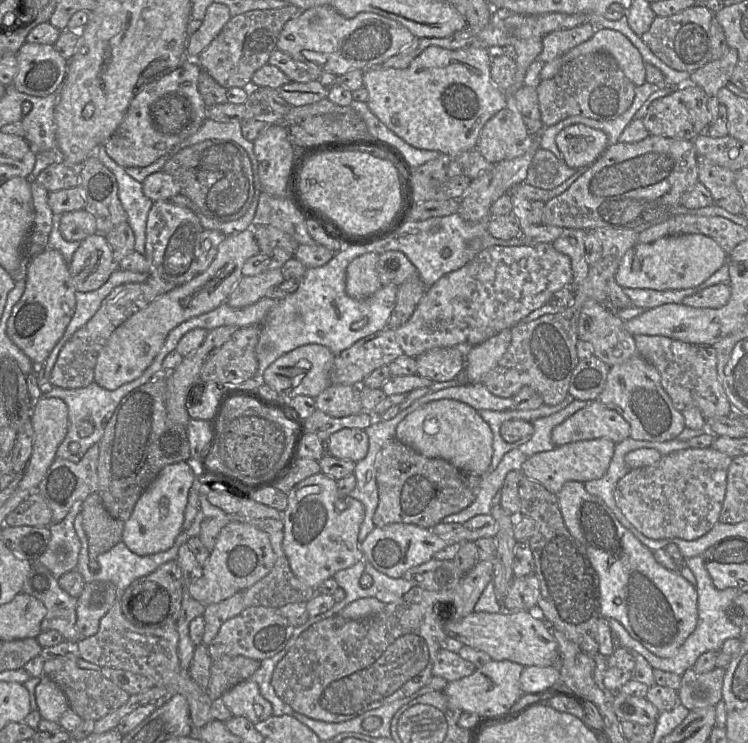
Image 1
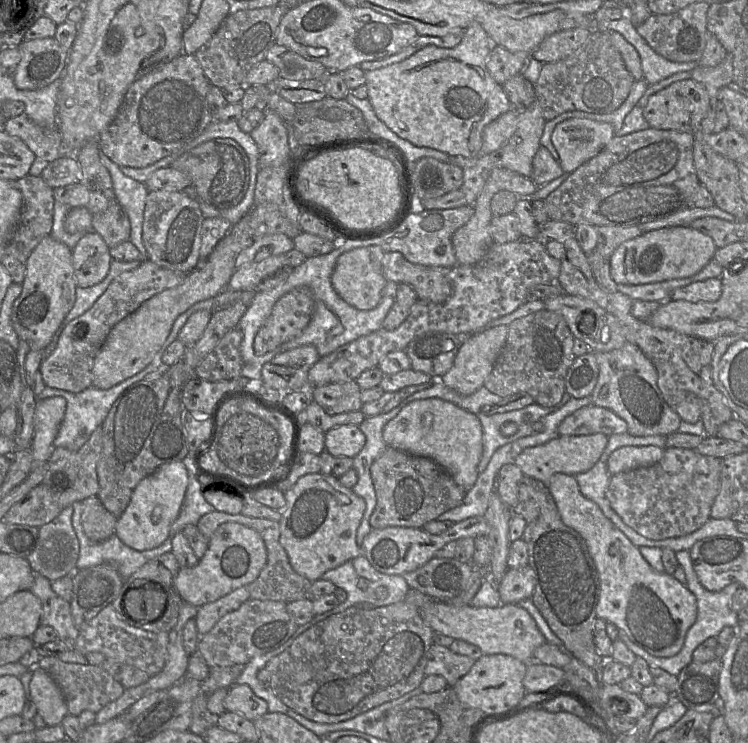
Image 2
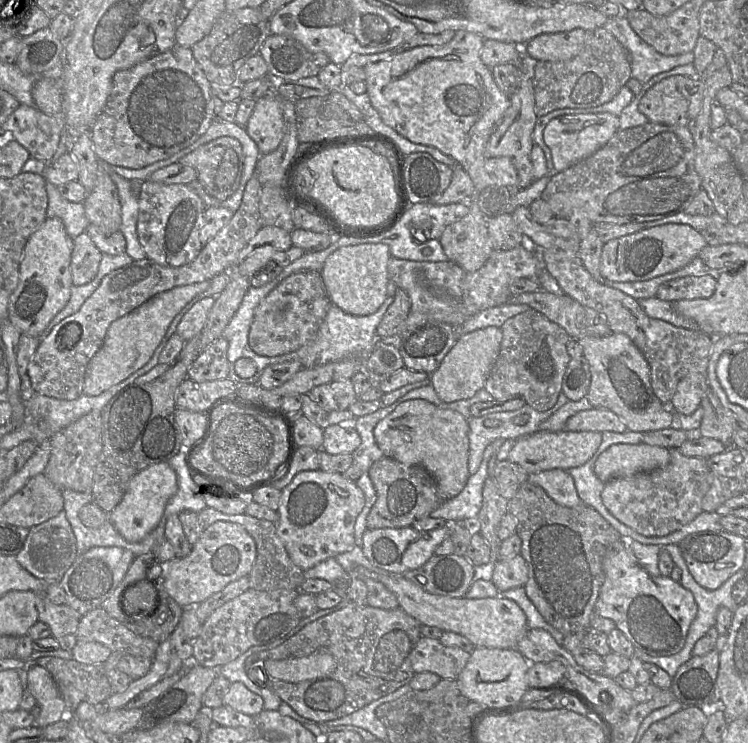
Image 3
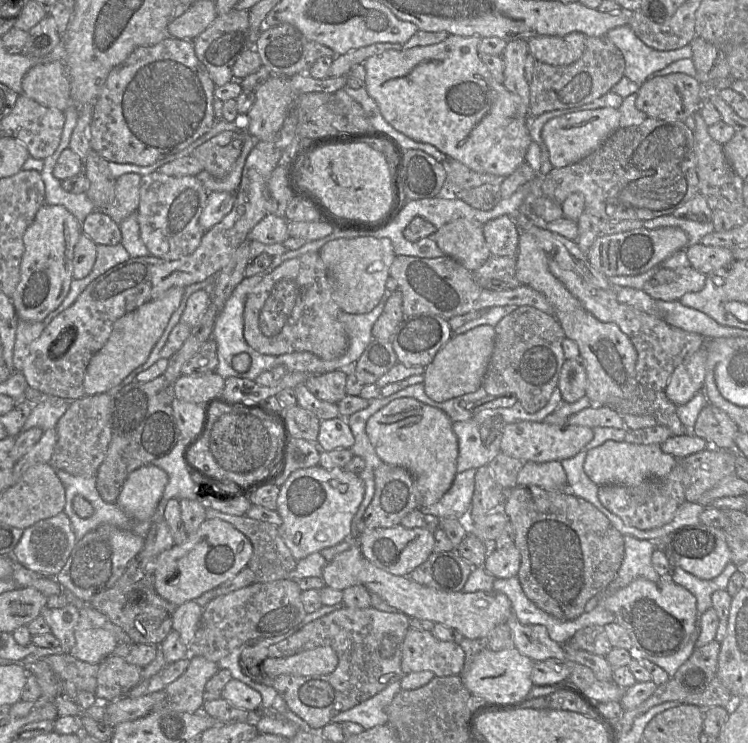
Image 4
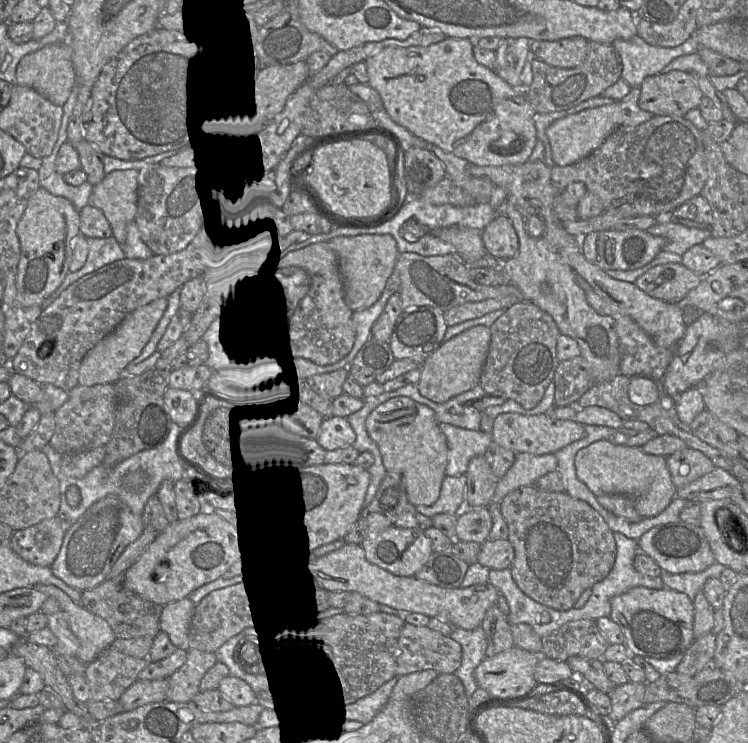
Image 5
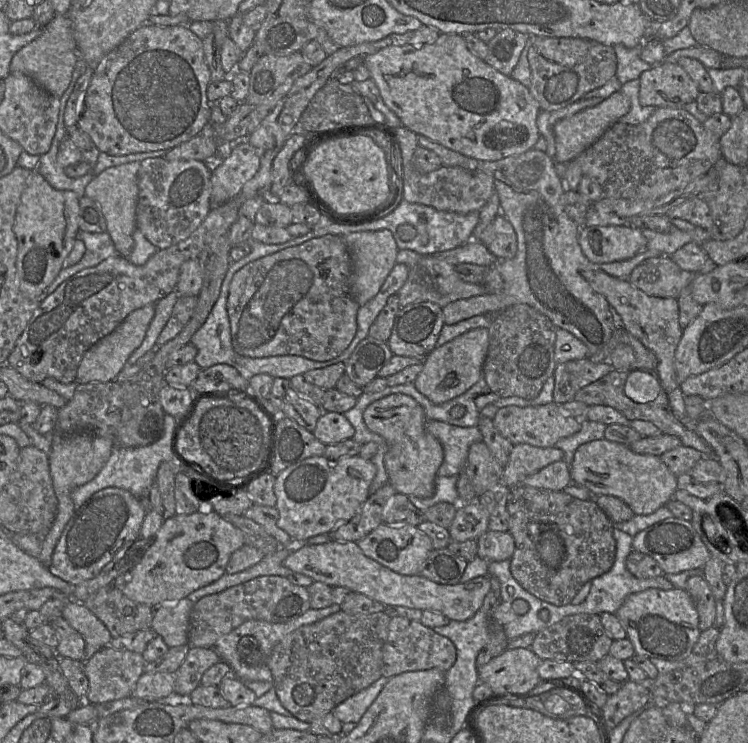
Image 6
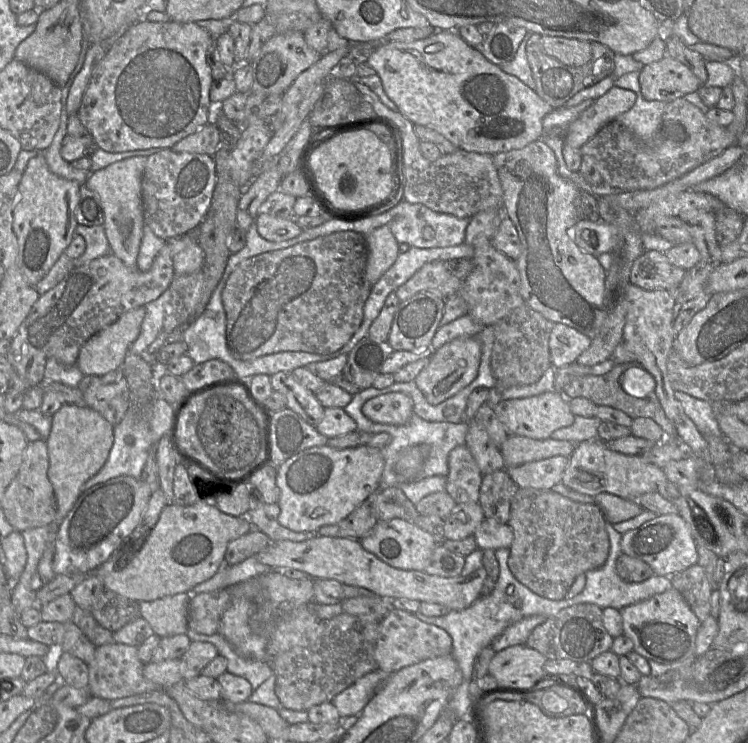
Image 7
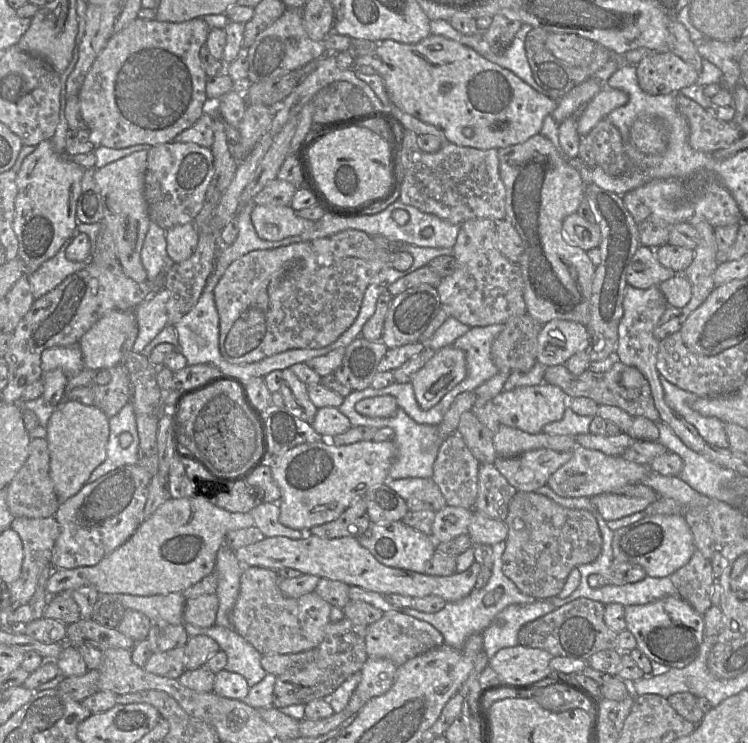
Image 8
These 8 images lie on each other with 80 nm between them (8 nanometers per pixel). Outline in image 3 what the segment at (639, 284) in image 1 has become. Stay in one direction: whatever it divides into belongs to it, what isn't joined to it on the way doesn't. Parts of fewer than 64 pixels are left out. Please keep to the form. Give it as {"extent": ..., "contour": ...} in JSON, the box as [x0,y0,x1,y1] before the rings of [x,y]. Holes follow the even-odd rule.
{"extent":[600,224,708,282],"contour":[[[665,224],[612,239],[602,247],[600,272],[607,282],[645,281],[672,273],[698,257],[708,244],[701,232],[685,224]]]}

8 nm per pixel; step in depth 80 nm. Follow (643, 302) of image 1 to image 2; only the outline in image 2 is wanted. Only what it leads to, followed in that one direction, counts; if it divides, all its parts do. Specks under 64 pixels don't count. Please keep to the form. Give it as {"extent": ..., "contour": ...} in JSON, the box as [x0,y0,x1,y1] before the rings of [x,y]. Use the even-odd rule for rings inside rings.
{"extent":[617,276,694,302],"contour":[[[690,276],[682,280],[667,280],[649,284],[617,284],[620,292],[634,300],[665,302],[670,299],[673,290],[694,283],[694,277]]]}

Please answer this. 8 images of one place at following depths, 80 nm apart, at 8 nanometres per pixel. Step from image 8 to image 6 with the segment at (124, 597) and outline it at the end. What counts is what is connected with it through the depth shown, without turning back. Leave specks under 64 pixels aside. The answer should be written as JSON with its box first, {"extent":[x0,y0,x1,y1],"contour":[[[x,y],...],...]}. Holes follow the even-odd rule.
{"extent":[151,597,193,648],"contour":[[[185,597],[154,607],[151,629],[162,637],[169,648],[188,643],[189,616],[193,604]]]}

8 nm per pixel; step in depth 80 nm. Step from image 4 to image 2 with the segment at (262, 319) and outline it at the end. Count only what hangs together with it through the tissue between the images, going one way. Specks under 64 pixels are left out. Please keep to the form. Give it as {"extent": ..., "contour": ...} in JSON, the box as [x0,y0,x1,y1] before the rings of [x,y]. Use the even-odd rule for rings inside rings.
{"extent":[254,286,315,355],"contour":[[[299,286],[274,304],[271,314],[254,338],[254,351],[264,355],[299,336],[309,324],[315,303],[310,289]]]}

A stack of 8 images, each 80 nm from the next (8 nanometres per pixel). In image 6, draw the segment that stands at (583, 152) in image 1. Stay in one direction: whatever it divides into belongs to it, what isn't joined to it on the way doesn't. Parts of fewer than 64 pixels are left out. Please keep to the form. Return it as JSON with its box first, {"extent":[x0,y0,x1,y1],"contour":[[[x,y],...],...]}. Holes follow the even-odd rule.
{"extent":[553,91,630,163],"contour":[[[617,91],[594,107],[581,110],[570,117],[559,120],[553,128],[555,140],[555,161],[567,163],[596,142],[603,133],[630,110],[630,100]]]}

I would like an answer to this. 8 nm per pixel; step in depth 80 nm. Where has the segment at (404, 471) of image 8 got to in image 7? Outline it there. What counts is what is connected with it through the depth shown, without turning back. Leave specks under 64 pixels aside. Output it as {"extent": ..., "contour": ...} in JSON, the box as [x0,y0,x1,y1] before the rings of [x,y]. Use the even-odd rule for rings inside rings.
{"extent":[343,392,468,489],"contour":[[[359,392],[352,397],[350,403],[343,408],[345,413],[349,415],[356,423],[357,430],[376,434],[385,432],[390,435],[390,441],[381,449],[384,458],[384,469],[379,482],[379,489],[398,486],[403,481],[396,473],[396,463],[400,455],[413,446],[424,446],[428,450],[427,457],[418,473],[418,478],[425,478],[431,476],[444,476],[446,477],[449,472],[448,456],[449,453],[457,446],[465,444],[465,437],[468,431],[468,423],[463,421],[461,423],[450,422],[429,422],[421,419],[413,414],[410,420],[404,425],[390,425],[383,423],[376,423],[369,420],[362,413],[362,406],[366,401],[381,394]]]}

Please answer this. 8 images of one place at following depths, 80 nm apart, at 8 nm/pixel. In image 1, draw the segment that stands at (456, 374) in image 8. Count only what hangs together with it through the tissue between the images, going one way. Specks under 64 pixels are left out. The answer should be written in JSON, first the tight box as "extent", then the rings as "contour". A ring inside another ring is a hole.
{"extent":[464,328,511,384],"contour":[[[511,328],[502,330],[485,342],[472,347],[464,360],[466,384],[481,383],[486,375],[501,359],[511,343]]]}

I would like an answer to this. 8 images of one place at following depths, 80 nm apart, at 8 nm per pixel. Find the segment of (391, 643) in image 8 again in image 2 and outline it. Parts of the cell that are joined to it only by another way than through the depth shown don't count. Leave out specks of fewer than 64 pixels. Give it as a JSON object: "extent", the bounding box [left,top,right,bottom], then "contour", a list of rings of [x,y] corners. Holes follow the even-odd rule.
{"extent":[425,643,475,686],"contour":[[[433,643],[428,653],[425,676],[440,675],[448,685],[453,686],[472,668],[475,660],[453,652],[449,647]]]}

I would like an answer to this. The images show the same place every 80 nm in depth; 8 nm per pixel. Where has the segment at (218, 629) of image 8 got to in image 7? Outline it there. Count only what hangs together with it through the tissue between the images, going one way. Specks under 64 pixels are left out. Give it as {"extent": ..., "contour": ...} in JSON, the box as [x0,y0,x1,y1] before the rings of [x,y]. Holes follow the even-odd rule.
{"extent":[186,629,274,690],"contour":[[[188,629],[186,634],[192,642],[212,643],[218,650],[218,654],[227,659],[227,671],[248,680],[253,690],[258,688],[274,673],[271,661],[259,661],[240,656],[220,633],[203,635]]]}

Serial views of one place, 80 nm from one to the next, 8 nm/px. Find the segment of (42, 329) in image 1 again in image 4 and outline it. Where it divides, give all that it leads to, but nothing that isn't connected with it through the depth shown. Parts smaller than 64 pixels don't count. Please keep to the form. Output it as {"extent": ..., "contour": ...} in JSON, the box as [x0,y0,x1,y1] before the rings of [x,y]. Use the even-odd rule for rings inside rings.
{"extent":[11,205,81,322],"contour":[[[42,205],[23,235],[20,280],[11,300],[19,320],[43,322],[66,298],[73,280],[74,247],[81,234],[78,220],[61,205]]]}

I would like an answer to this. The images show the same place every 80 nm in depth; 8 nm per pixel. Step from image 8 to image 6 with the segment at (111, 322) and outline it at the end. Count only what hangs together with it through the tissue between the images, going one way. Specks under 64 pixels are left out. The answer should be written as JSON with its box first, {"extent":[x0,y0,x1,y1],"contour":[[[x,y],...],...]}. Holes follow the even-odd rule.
{"extent":[76,303,155,383],"contour":[[[153,303],[138,308],[129,313],[112,332],[93,344],[81,359],[76,383],[113,381],[125,366],[130,355],[142,344],[154,314],[155,305]]]}

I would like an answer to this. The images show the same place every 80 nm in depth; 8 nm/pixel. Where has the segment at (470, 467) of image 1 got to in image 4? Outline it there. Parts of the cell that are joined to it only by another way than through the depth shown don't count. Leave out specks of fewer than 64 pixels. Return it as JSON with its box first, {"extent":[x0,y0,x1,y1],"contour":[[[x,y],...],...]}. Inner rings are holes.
{"extent":[366,397,459,507],"contour":[[[410,397],[391,401],[374,413],[366,423],[366,433],[381,461],[389,465],[402,467],[412,474],[420,507],[431,506],[437,503],[450,489],[458,473],[457,458],[459,446],[452,425],[452,420],[444,411]]]}

